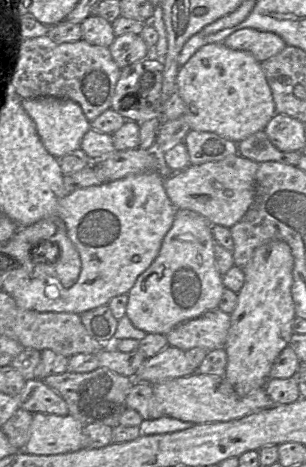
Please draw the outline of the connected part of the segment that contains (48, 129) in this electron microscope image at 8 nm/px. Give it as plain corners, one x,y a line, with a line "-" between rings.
55,97
23,99
22,106
35,123
46,150
56,158
80,149
83,136
91,129
81,106
72,100

